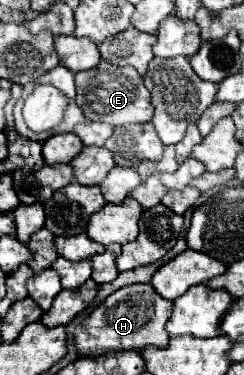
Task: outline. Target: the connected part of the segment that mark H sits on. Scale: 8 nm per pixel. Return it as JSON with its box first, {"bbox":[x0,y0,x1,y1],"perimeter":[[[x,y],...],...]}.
{"bbox":[74,284,172,356],"perimeter":[[[132,284],[116,290],[100,302],[74,330],[74,344],[80,356],[100,356],[116,350],[142,350],[144,346],[168,346],[168,332],[164,324],[172,314],[172,302],[156,294],[150,284]]]}

